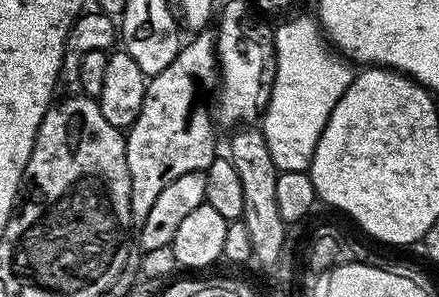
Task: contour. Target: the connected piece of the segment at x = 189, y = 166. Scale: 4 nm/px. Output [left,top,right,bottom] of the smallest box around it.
[125,27,218,227]

